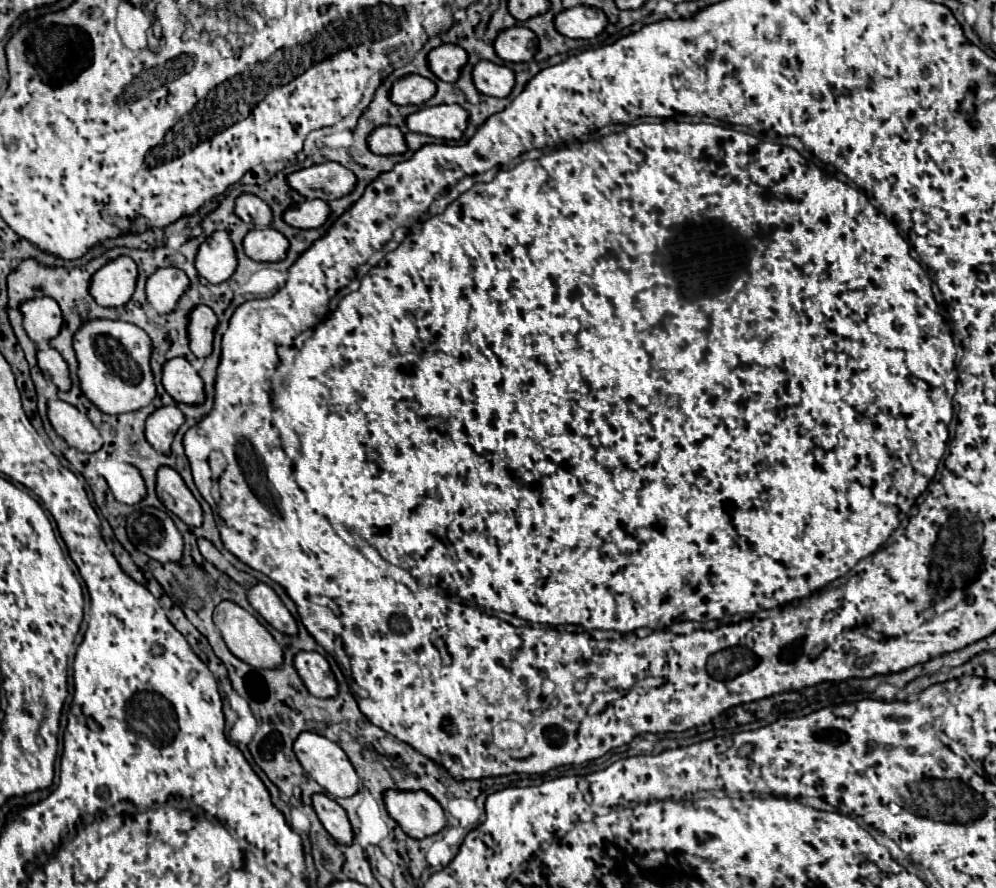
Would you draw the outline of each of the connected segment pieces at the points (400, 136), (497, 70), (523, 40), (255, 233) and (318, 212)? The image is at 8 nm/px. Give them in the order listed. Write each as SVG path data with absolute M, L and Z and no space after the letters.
M382 125L370 135L370 151L376 155L402 155L408 151L404 133L398 127Z
M480 61L474 67L474 83L478 85L480 93L504 99L514 89L516 77L514 77L514 71L510 67L506 67L506 65Z
M516 25L514 29L506 29L498 35L494 49L500 55L500 59L508 63L530 61L538 51L538 37L528 27Z
M252 229L244 237L244 249L246 255L260 263L274 263L286 259L288 251L288 239L276 231L276 229Z
M308 199L302 205L288 209L284 221L296 229L316 229L326 223L328 215L330 215L330 207L326 201Z

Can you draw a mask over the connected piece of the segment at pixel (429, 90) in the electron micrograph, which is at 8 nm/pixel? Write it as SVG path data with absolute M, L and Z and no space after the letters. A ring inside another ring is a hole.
M408 75L394 83L392 89L392 101L396 105L422 105L428 99L432 99L436 93L436 83L420 77L420 75Z

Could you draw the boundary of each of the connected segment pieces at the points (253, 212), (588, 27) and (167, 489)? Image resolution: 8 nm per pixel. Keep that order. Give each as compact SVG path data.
M240 195L236 199L236 215L244 221L244 223L250 223L250 225L256 225L256 227L270 227L272 225L272 209L258 197L254 195Z
M580 5L580 7L572 7L556 15L554 23L556 23L556 29L566 37L594 39L606 29L608 17L600 9L594 11L592 7Z
M162 467L158 471L156 493L158 493L158 499L166 505L166 509L172 511L176 517L180 517L186 525L190 527L202 525L202 519L204 519L202 507L174 469Z

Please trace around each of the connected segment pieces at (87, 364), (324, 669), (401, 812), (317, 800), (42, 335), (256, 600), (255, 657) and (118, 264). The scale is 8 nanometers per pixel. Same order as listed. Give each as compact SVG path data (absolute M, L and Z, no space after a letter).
M96 319L88 321L74 335L74 351L78 357L78 377L84 395L104 413L118 415L138 411L156 397L156 383L150 369L152 339L132 323Z
M300 651L294 659L294 667L298 675L302 677L306 689L314 697L336 697L338 695L338 681L326 657L322 657L320 653Z
M388 789L384 793L388 815L414 839L424 839L444 829L446 817L440 803L426 791Z
M314 795L314 809L322 821L322 825L326 827L326 831L334 837L336 843L340 845L352 845L354 833L348 821L346 811L328 795Z
M30 299L20 309L24 315L24 329L34 343L50 341L60 333L64 319L60 305L54 299Z
M258 583L248 591L250 605L262 615L264 621L268 621L274 629L286 635L298 635L298 623L286 609L286 605L280 601L280 597L264 583Z
M222 601L216 611L214 611L214 623L220 629L228 649L242 659L244 663L256 667L256 669L274 669L280 667L284 657L282 657L282 647L276 643L276 639L266 631L266 627L254 617L250 615L246 609L230 603L230 601Z
M118 257L104 265L90 285L90 295L102 307L122 307L136 289L138 269L130 257Z

